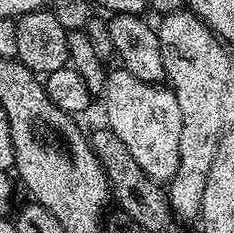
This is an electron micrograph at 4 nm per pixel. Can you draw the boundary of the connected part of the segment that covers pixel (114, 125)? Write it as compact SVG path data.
M115 68L107 73L102 100L105 125L124 140L124 148L128 148L132 160L140 164L151 182L169 183L180 162L180 104L176 104L173 90L138 80L132 72Z

